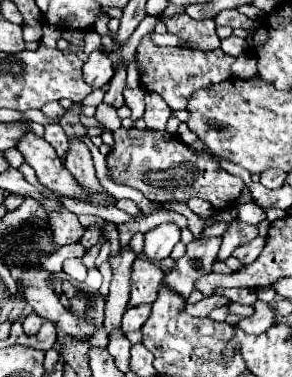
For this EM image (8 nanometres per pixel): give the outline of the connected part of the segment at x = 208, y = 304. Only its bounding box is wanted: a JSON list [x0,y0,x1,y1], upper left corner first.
[185,297,229,317]

